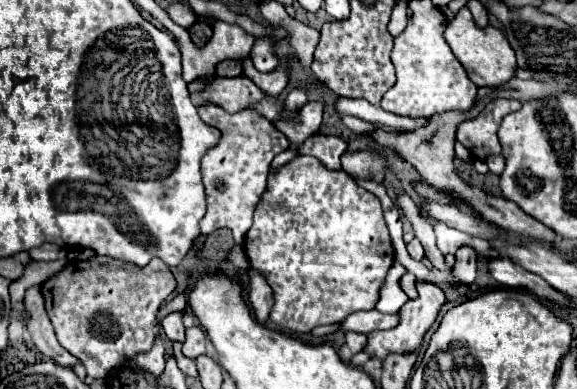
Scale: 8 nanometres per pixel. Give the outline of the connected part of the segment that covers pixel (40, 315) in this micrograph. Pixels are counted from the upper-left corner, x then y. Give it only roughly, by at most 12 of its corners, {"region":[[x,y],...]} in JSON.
{"region":[[40,287],[26,293],[28,331],[42,355],[58,365],[80,361],[56,339]]}

